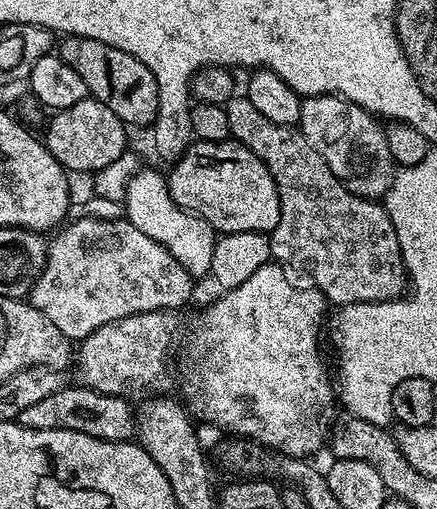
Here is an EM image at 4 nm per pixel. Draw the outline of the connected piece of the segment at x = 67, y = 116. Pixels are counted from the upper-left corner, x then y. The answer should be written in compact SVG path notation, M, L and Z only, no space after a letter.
M91 95L72 107L57 110L51 117L54 118L46 129L46 137L44 136L46 150L71 174L93 175L99 169L108 167L108 163L116 163L116 159L120 159L120 155L127 152L127 126L112 108Z

